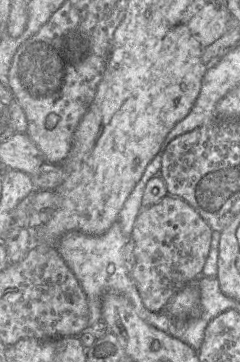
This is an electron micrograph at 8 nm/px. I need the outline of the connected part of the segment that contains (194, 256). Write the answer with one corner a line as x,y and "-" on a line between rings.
167,195
156,204
140,210
130,236
134,242
135,264
129,274
147,310
161,312
179,290
188,283
197,281
209,253
211,235
209,225
181,198

